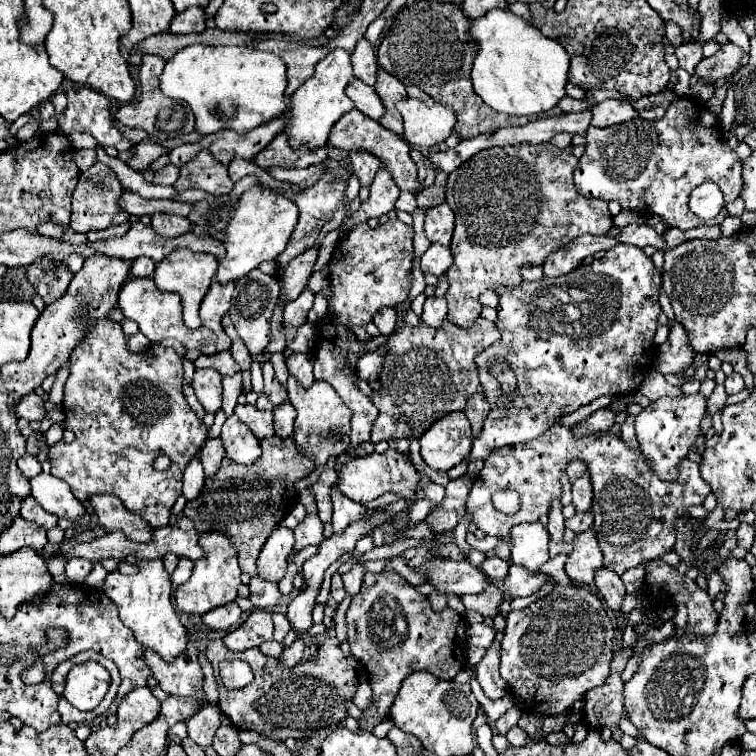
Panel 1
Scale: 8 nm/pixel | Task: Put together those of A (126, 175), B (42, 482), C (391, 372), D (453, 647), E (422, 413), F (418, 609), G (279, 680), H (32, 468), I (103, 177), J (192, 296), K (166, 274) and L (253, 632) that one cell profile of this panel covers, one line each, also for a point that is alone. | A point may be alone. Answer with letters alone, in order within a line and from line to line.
A
B
C E
D F
G
H
I
J K
L

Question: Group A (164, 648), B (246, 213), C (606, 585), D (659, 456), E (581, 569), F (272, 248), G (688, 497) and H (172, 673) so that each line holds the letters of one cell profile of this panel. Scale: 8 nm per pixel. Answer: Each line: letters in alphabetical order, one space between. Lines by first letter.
A
B F
C
D
E
G
H

